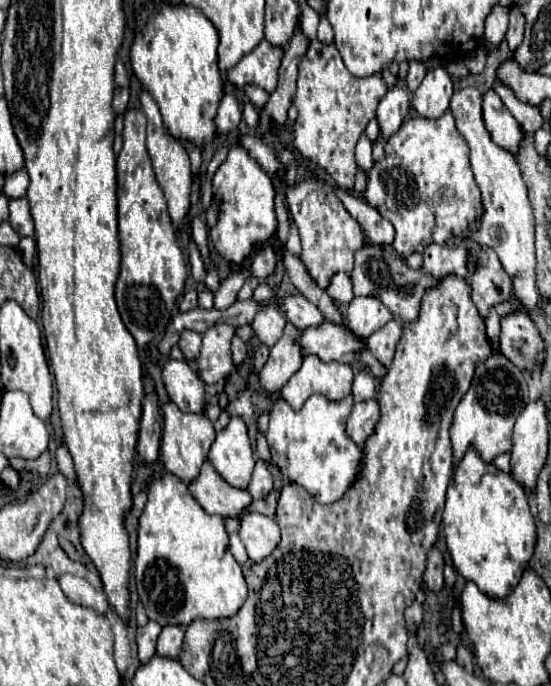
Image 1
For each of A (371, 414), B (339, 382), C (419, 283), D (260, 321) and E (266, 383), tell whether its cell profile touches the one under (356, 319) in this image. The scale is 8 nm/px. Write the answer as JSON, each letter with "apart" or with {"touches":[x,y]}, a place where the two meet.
{"A":"apart","B":"apart","C":{"touches":[381,302]},"D":"apart","E":"apart"}

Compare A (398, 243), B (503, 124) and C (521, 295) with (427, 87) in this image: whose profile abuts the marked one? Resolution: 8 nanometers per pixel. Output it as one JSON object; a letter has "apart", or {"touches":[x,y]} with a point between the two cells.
{"A":{"touches":[431,118]},"B":"apart","C":{"touches":[450,99]}}

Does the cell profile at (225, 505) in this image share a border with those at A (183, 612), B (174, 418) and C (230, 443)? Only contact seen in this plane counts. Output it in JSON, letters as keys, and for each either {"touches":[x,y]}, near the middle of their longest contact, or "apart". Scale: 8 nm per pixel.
{"A":{"touches":[202,506]},"B":{"touches":[198,473]},"C":{"touches":[223,478]}}

